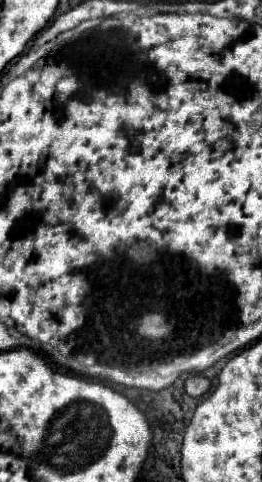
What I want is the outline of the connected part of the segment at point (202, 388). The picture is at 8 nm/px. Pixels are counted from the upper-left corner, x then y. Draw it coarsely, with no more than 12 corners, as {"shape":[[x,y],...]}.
{"shape":[[190,376],[184,388],[188,396],[200,398],[210,390],[210,380]]}

